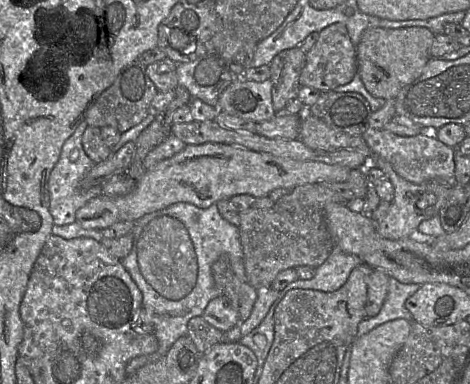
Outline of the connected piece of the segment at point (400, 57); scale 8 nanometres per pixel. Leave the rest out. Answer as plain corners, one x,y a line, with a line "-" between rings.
425,27
367,28
362,33
360,42
356,46
357,72
367,91
376,98
395,99
405,86
421,75
423,68
431,58
430,47
434,38
435,34

